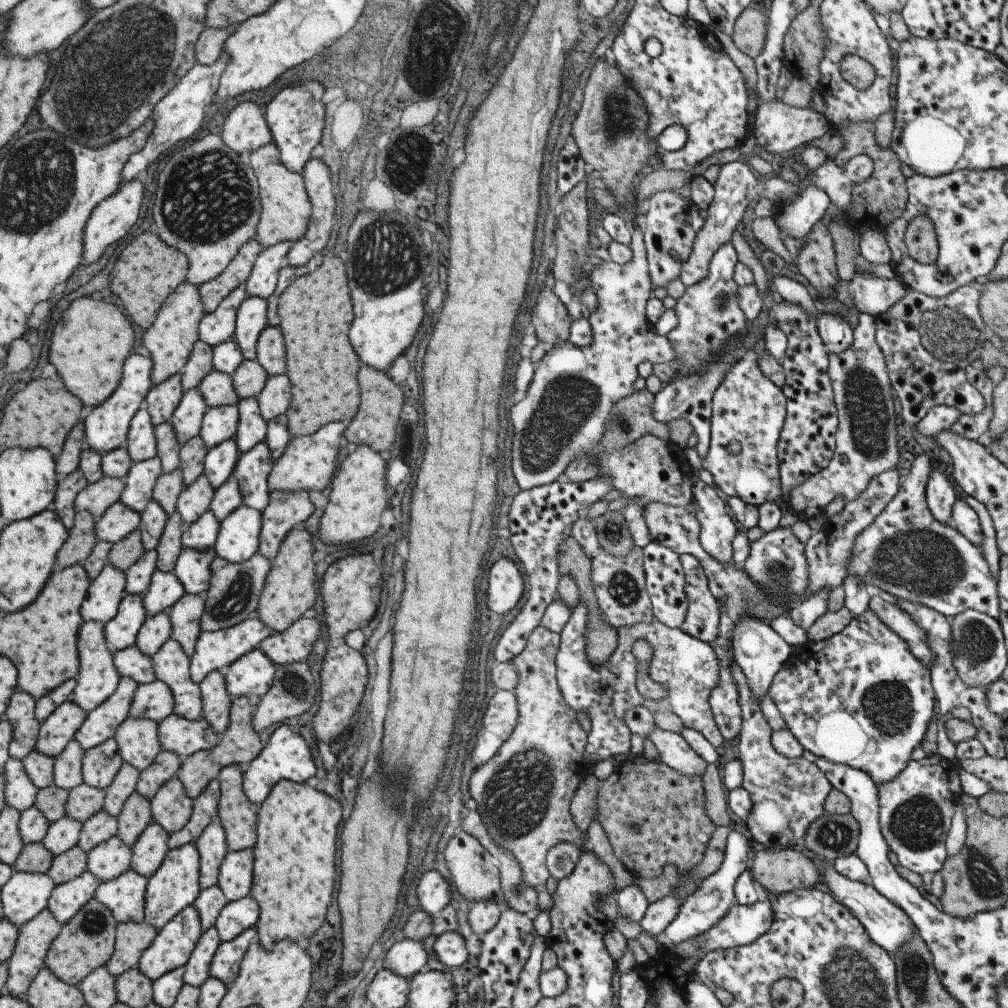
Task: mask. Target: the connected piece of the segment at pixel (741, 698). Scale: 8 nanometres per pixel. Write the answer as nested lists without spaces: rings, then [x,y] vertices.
[[[736,663],[730,664],[730,673],[741,713],[738,732],[738,759],[742,766],[741,787],[749,793],[752,802],[745,826],[751,834],[753,846],[770,851],[787,849],[788,846],[797,844],[811,822],[824,813],[823,803],[833,788],[815,763],[801,756],[786,759],[771,746],[770,736],[773,730],[756,703],[745,675]]]

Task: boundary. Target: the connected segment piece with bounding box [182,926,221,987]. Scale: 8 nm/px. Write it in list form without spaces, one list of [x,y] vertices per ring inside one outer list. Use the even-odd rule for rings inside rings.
[[[210,926],[205,932],[201,933],[190,957],[184,964],[182,976],[184,984],[200,987],[203,981],[209,977],[209,965],[220,941],[214,926]]]

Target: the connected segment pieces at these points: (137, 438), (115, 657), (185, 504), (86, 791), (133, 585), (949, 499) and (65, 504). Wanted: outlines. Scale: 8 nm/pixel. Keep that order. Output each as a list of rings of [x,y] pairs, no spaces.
[[[143,406],[131,417],[123,446],[133,463],[144,461],[157,454],[154,426]]]
[[[135,644],[112,653],[112,663],[120,676],[131,677],[137,684],[148,683],[154,679],[152,660]]]
[[[203,473],[183,488],[176,500],[176,511],[184,526],[195,522],[208,510],[213,495],[214,488]]]
[[[81,781],[81,784],[69,790],[64,804],[64,815],[82,823],[102,808],[104,796],[103,789],[89,786]]]
[[[144,550],[142,555],[124,572],[125,594],[143,595],[148,589],[151,575],[156,569],[156,550]]]
[[[933,469],[928,475],[928,481],[925,484],[927,508],[937,522],[946,524],[949,516],[951,516],[951,506],[953,506],[956,498],[953,493],[953,486],[942,474]]]
[[[79,467],[68,475],[59,478],[56,484],[51,508],[67,530],[71,530],[74,521],[74,498],[87,485],[88,482]]]

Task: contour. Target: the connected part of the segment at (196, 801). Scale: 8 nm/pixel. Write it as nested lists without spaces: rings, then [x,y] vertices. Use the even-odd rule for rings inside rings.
[[[215,778],[192,800],[188,821],[168,838],[168,848],[177,848],[186,842],[196,840],[203,829],[216,817],[220,797],[220,784]]]

